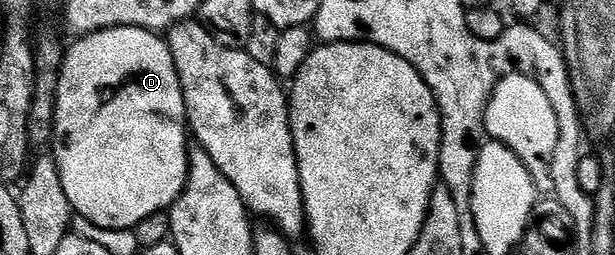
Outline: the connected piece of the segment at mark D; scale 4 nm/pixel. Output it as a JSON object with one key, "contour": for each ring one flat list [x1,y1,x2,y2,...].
{"contour":[[105,28,99,32,89,32,87,36,79,36,73,42,74,45,66,48,62,70,58,73,58,97,56,98,56,118,52,137,52,145,54,144,52,155,58,164,60,182,64,186,64,194,68,194,71,209,81,219,101,228,110,228,113,232,118,232,122,228,133,230,140,222,144,222,144,218,169,210,178,201,178,196,186,185,190,153,188,143,186,144,186,136,188,140,186,103,178,71,172,62,172,54,165,39,159,33,149,32,143,28]]}

